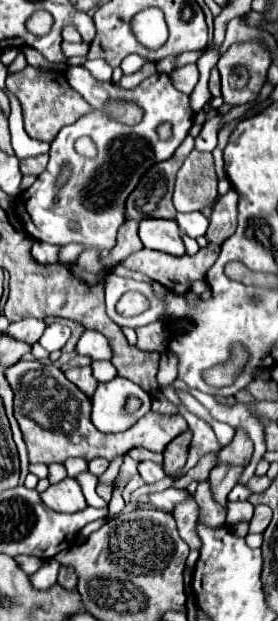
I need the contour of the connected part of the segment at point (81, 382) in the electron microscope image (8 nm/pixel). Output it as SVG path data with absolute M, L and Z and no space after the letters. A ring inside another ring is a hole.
M85 366L85 368L71 368L71 370L65 372L65 376L67 376L67 380L73 382L85 396L89 396L89 398L93 396L93 392L95 392L95 388L97 388L97 380L93 378L89 366Z

